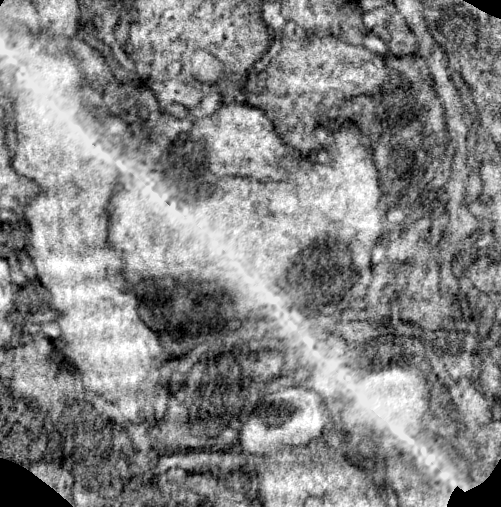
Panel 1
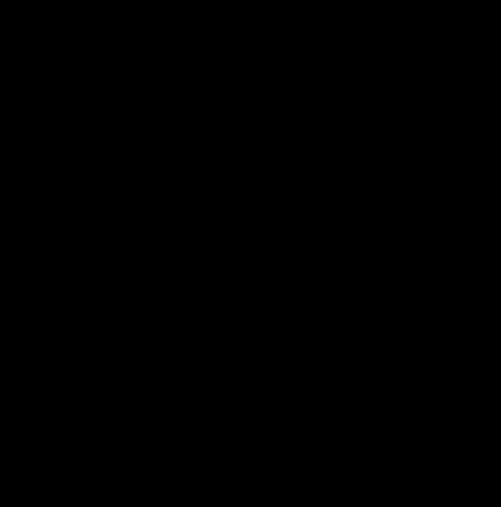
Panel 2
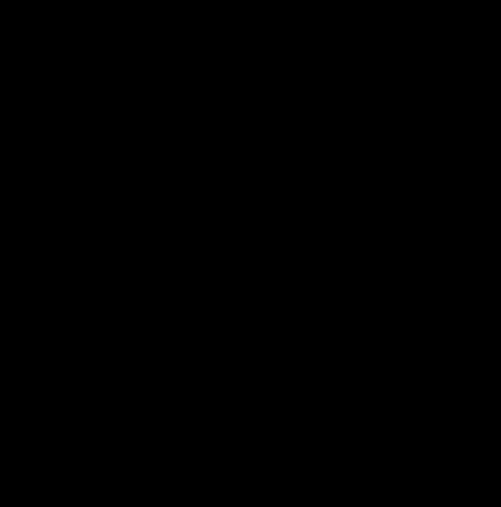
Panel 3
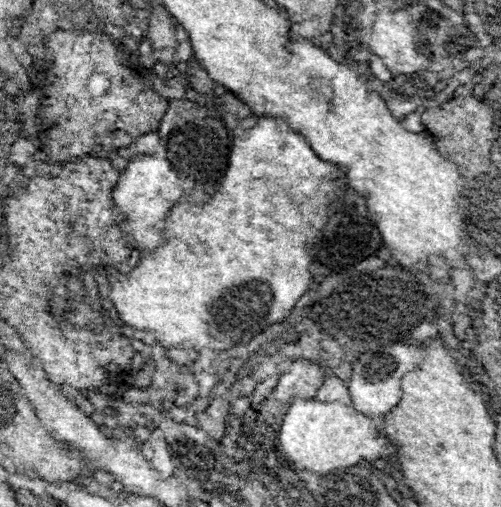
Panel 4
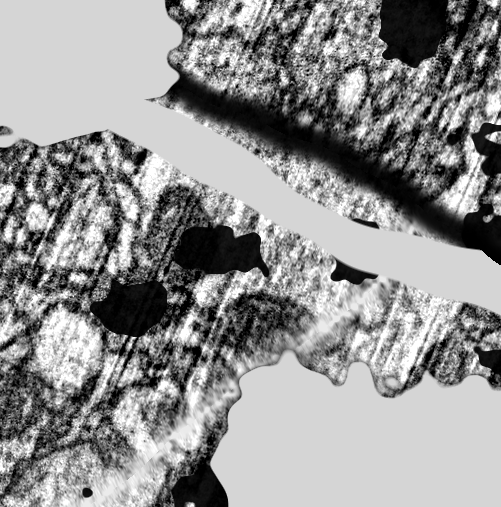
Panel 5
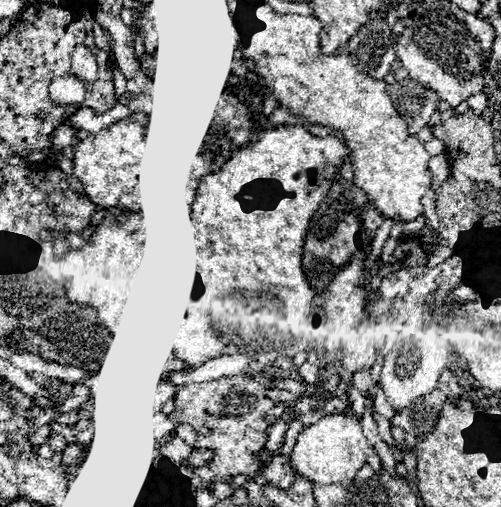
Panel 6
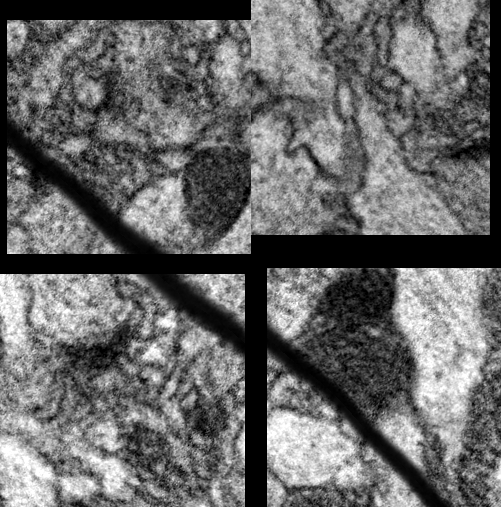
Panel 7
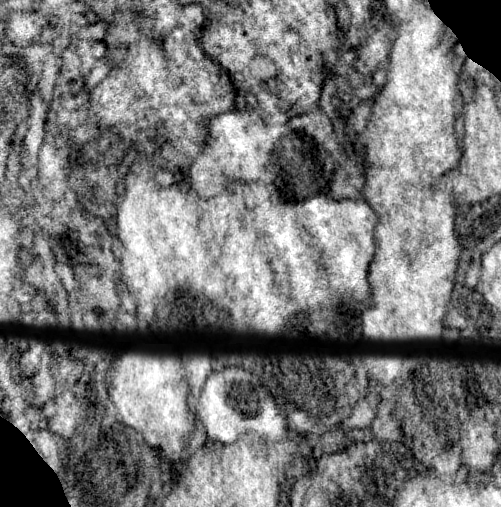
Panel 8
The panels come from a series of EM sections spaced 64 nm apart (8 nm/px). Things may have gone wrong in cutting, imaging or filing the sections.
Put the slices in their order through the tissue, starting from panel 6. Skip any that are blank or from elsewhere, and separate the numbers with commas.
6, 5, 1, 8, 4, 7

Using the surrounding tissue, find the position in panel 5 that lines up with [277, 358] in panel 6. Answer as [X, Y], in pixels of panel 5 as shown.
[148, 255]

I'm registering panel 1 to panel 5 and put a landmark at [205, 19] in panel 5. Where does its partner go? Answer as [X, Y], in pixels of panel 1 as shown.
[356, 32]

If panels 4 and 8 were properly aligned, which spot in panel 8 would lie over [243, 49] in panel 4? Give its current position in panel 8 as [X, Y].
[406, 141]

